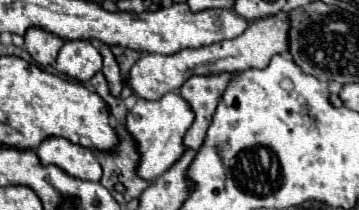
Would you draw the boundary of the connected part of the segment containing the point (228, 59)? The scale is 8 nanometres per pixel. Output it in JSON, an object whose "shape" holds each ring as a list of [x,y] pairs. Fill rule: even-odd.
{"shape":[[[269,16],[261,20],[253,20],[249,28],[233,38],[223,40],[211,46],[201,48],[185,48],[177,54],[147,54],[135,62],[129,72],[127,86],[145,100],[157,100],[167,92],[179,90],[181,84],[195,74],[219,74],[219,72],[241,72],[249,68],[265,68],[273,54],[289,52],[289,18],[287,16]]]}

